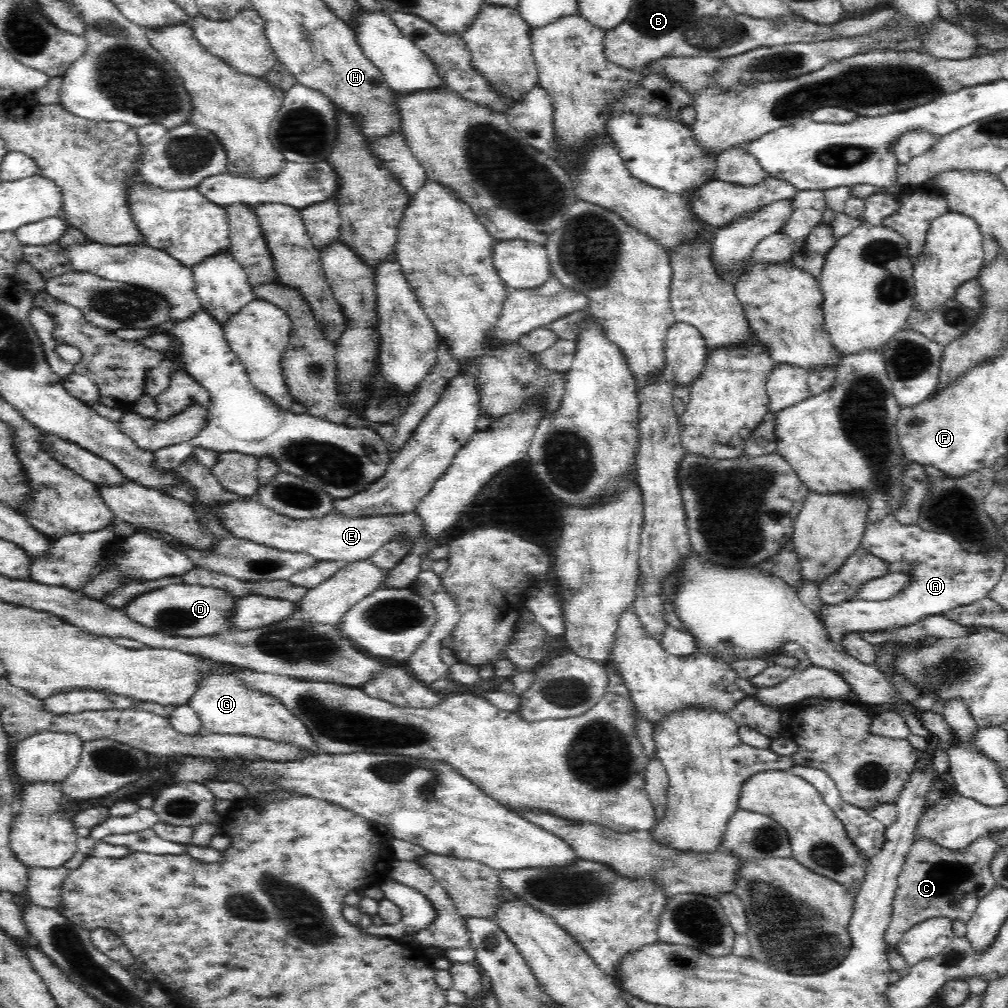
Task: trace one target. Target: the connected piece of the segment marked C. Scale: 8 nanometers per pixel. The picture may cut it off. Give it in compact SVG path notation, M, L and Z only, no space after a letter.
M915 833L899 876L891 921L883 936L885 947L894 950L905 932L928 919L958 917L968 920L980 898L996 882L992 864L997 851L996 844L985 835L972 842L966 850L954 852L929 836Z

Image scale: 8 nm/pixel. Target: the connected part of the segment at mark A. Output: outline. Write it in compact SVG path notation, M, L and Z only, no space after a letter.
M896 520L866 528L861 548L882 560L912 562L914 569L910 573L914 575L914 582L888 600L858 599L837 607L827 605L824 624L835 642L841 642L847 633L877 634L907 628L930 616L942 616L958 606L984 600L998 584L1005 565L1005 555L1001 552L970 554L949 534L928 532L919 525L908 526Z

